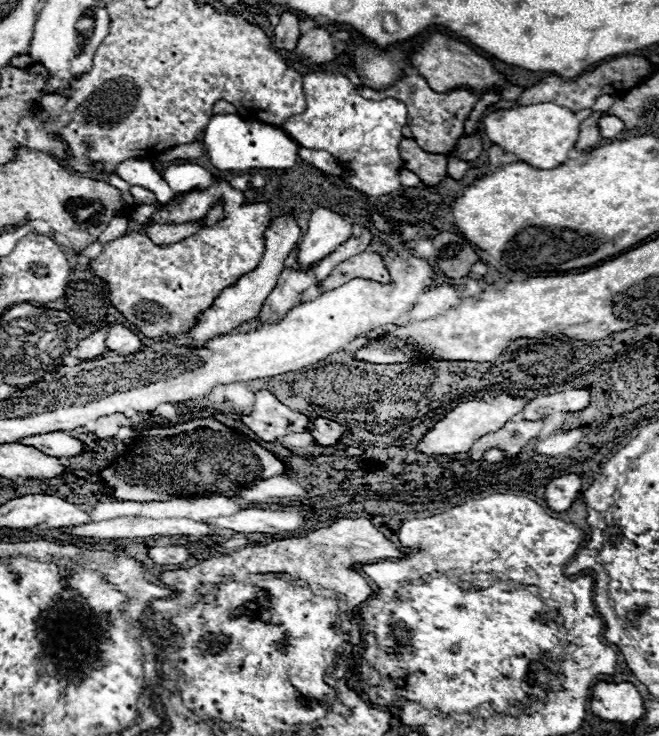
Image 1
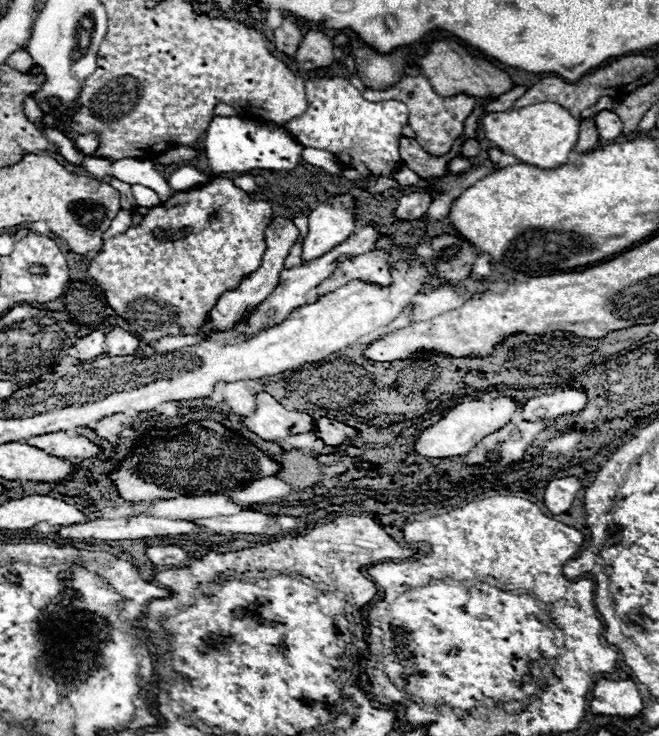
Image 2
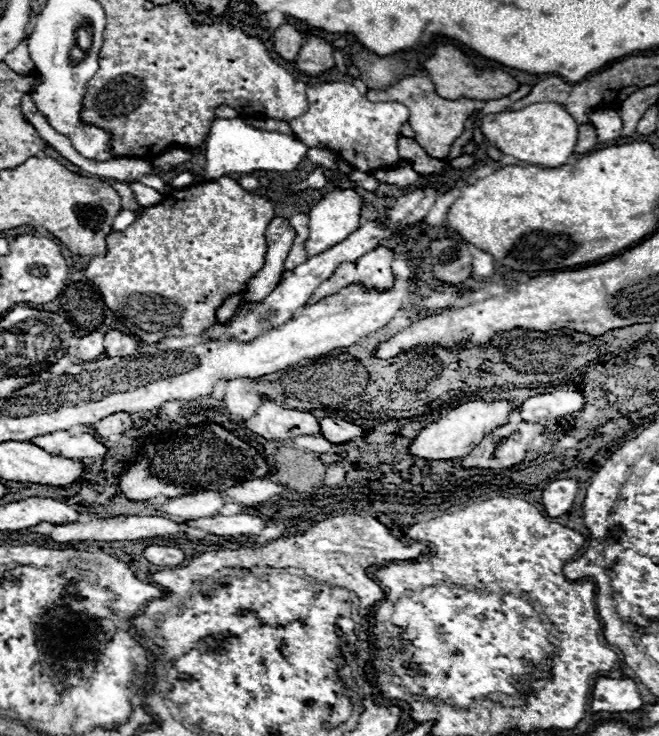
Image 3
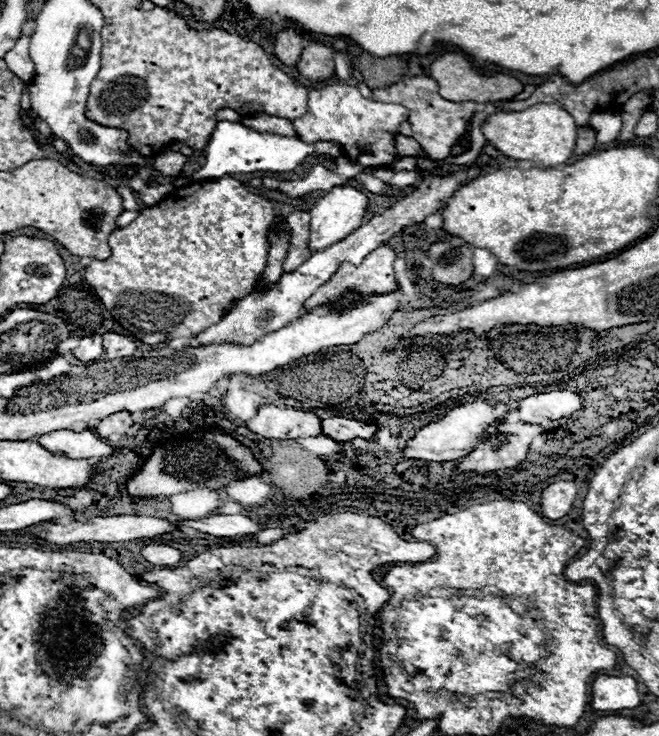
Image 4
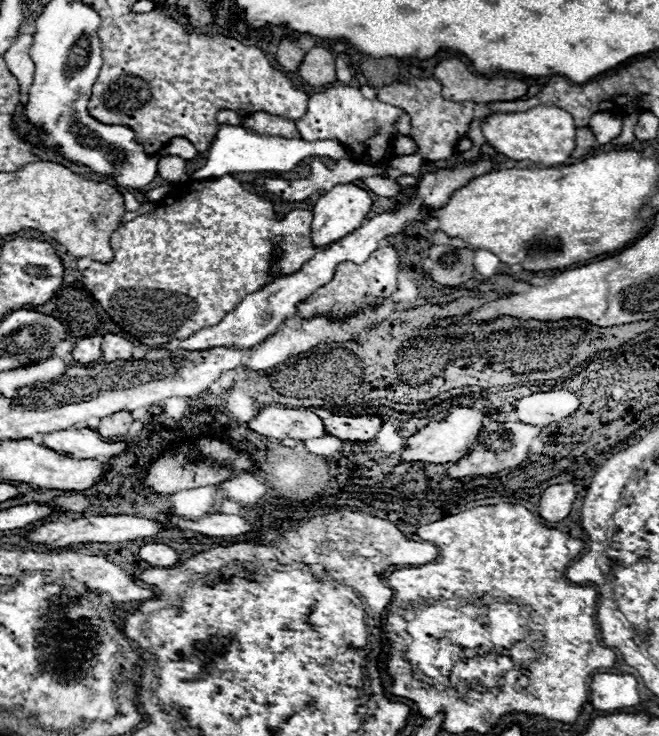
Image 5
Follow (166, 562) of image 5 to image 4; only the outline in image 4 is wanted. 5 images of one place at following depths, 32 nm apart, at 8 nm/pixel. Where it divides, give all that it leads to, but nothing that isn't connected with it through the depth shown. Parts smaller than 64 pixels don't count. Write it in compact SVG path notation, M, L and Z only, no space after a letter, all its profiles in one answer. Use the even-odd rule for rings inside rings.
M166 544L144 546L142 556L154 566L170 566L170 568L174 568L174 566L178 566L182 562L182 552L172 548L172 546L166 546Z

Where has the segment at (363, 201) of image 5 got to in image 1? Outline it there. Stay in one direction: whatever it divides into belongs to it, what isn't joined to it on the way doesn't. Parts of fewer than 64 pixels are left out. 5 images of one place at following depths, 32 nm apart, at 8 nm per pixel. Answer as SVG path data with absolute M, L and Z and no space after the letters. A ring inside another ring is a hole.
M316 208L310 214L308 230L304 232L298 246L298 268L310 268L332 254L352 234L352 226L346 216L328 208Z

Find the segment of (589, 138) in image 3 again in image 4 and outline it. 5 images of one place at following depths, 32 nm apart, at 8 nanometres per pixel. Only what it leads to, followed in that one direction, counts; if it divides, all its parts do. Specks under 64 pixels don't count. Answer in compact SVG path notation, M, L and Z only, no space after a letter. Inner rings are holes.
M586 124L586 126L580 126L578 128L578 140L576 140L576 148L574 148L574 154L588 154L590 150L594 150L596 146L596 136L594 136L594 130Z

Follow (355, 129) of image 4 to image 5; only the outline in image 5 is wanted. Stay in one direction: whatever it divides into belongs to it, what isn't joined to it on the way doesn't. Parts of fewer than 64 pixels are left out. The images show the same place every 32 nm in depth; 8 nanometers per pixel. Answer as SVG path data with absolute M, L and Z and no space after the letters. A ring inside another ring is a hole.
M330 86L322 92L310 94L308 112L296 120L296 128L306 142L314 140L336 140L356 162L362 164L382 164L394 158L392 152L392 138L394 138L394 124L404 114L402 108L392 104L382 104L378 100L368 100L362 96L358 88L352 86Z

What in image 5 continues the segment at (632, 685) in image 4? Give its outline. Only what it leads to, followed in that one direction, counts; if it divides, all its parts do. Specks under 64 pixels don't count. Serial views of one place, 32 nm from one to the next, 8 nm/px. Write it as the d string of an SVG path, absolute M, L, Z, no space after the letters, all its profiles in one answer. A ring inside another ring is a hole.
M596 674L590 684L590 702L596 710L630 708L640 702L636 688L638 682L630 674Z

